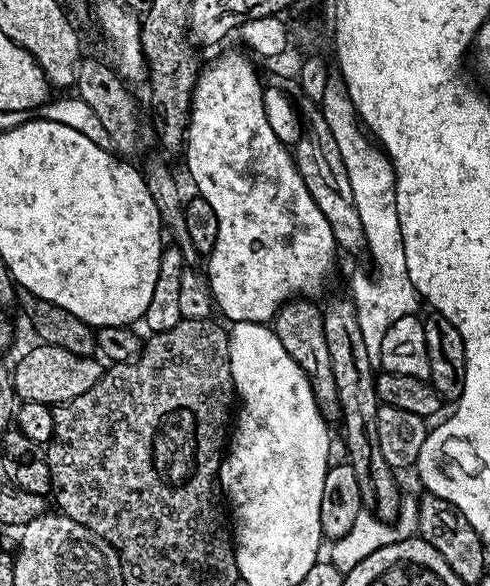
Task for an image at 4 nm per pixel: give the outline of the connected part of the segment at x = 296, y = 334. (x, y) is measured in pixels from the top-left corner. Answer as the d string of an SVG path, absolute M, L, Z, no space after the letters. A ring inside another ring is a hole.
M306 297L290 300L274 314L272 329L276 337L280 337L280 345L284 345L288 357L292 357L292 361L296 361L296 365L300 365L300 369L304 369L304 373L310 379L322 416L328 421L334 421L340 415L336 377L332 377L332 357L328 354L328 344L324 338L322 307L314 303L317 302Z

